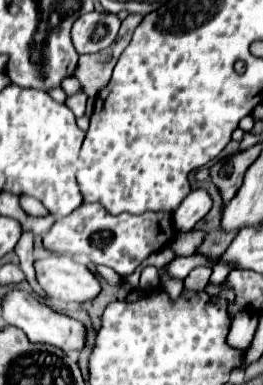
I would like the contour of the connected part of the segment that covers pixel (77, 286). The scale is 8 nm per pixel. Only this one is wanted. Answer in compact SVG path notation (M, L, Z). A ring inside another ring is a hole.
M48 254L46 258L34 260L34 270L36 270L38 284L46 290L50 298L56 298L62 302L86 302L86 300L94 300L100 294L98 278L84 264L74 262L70 256Z

